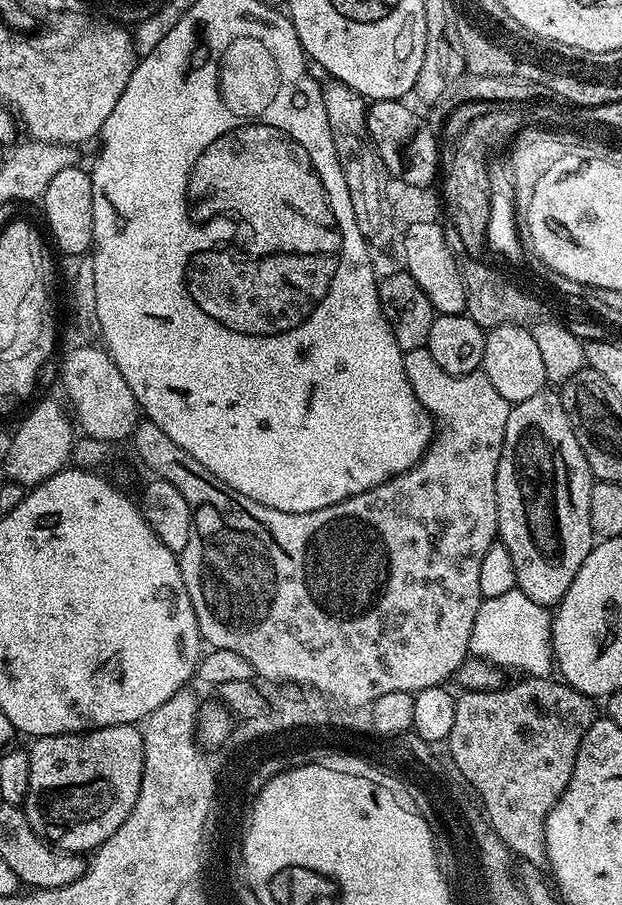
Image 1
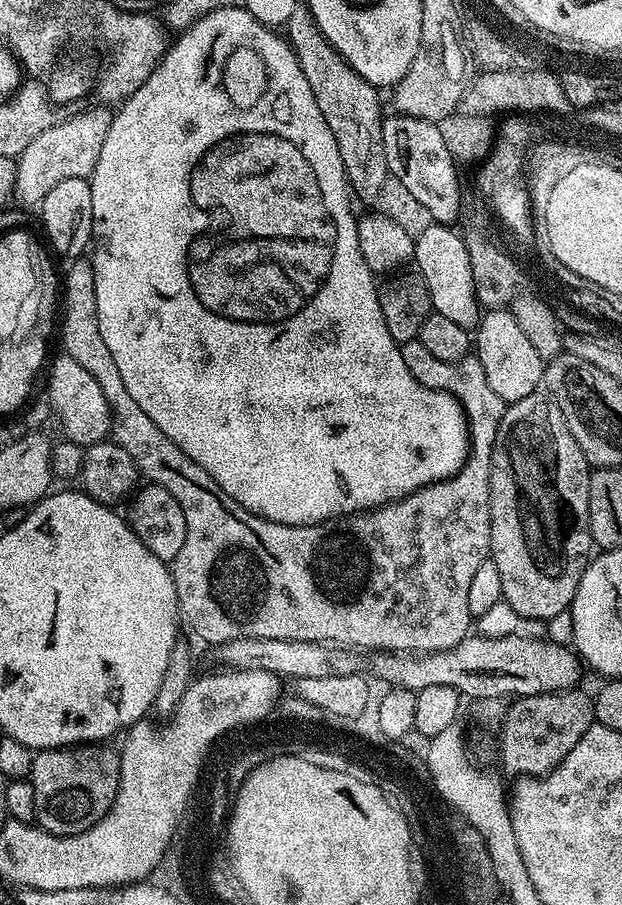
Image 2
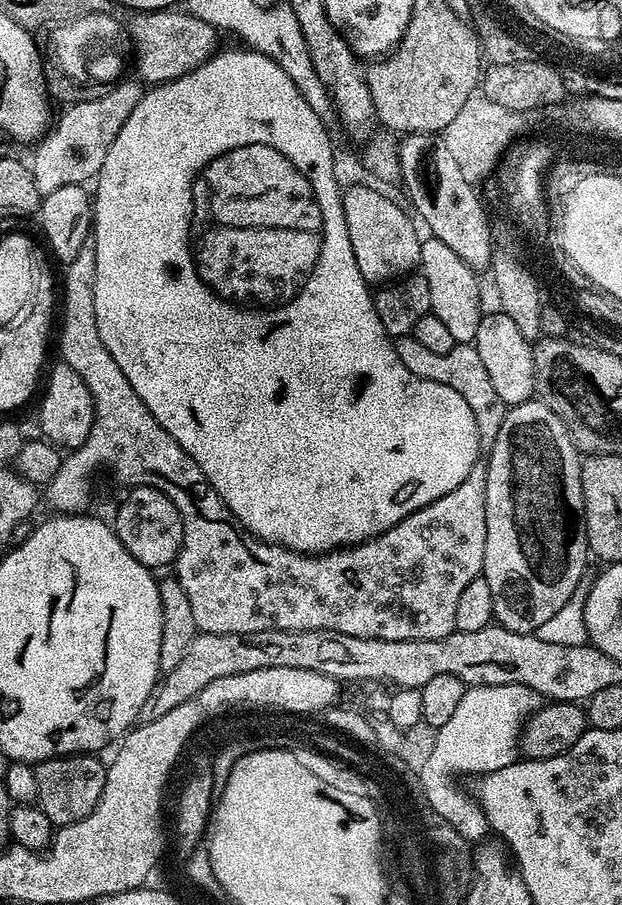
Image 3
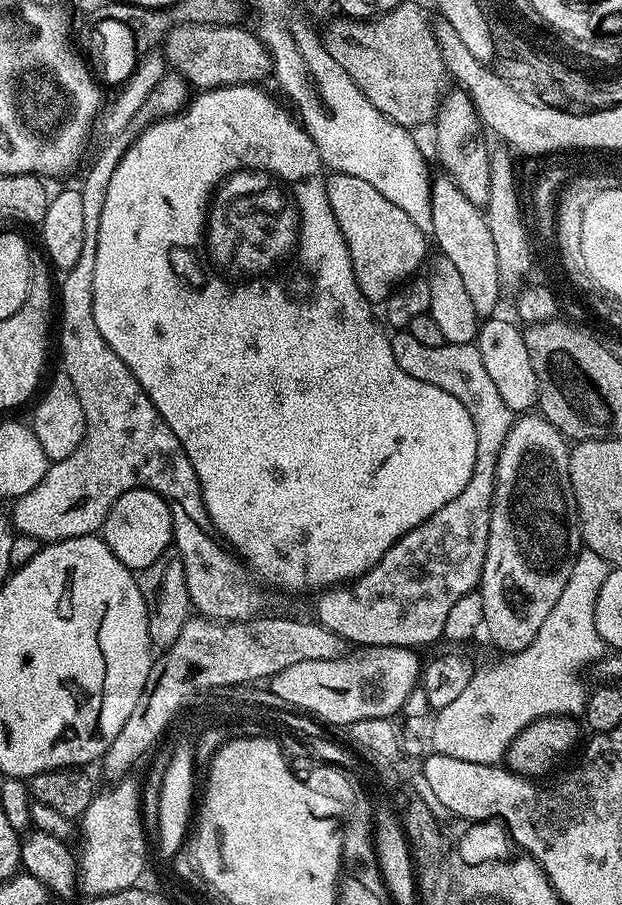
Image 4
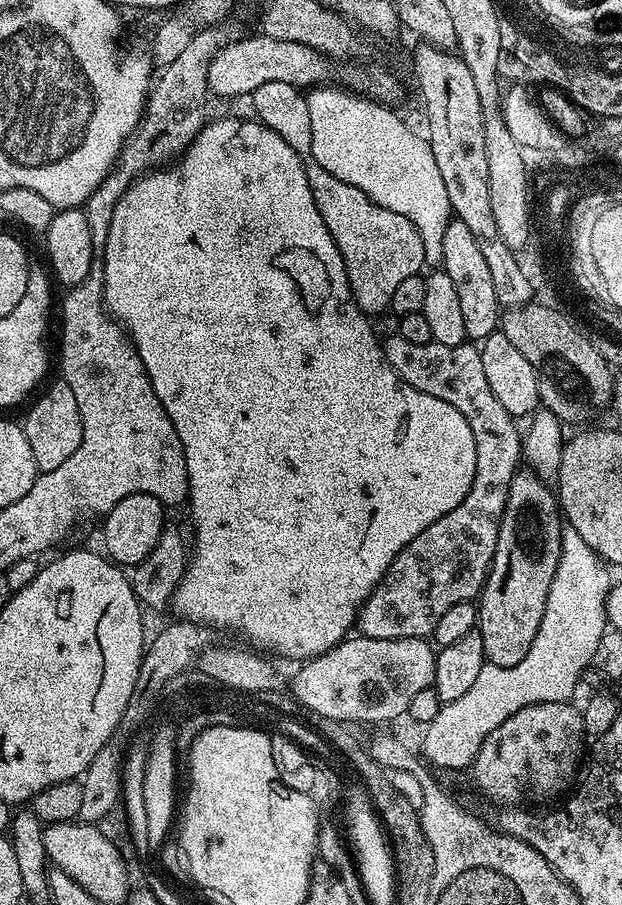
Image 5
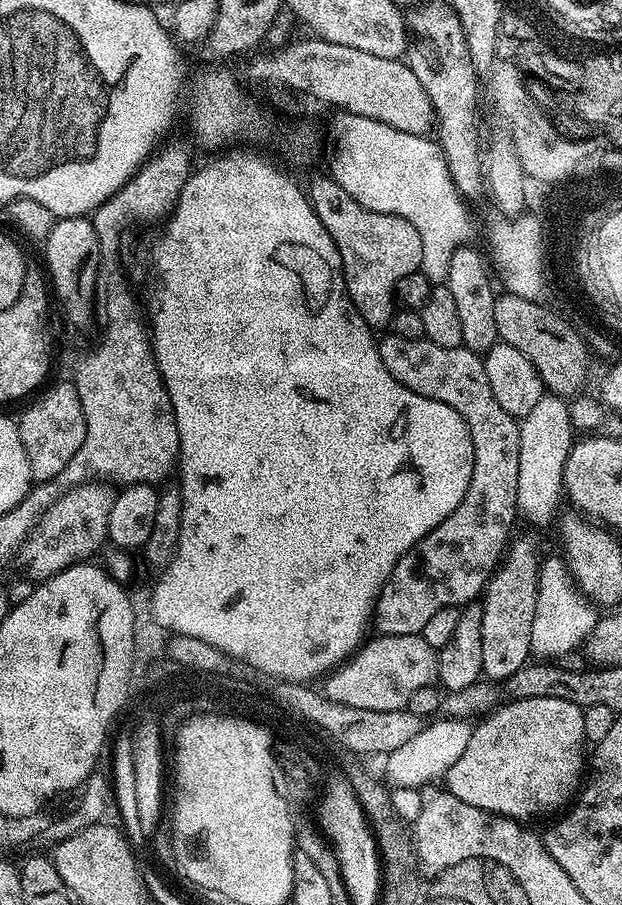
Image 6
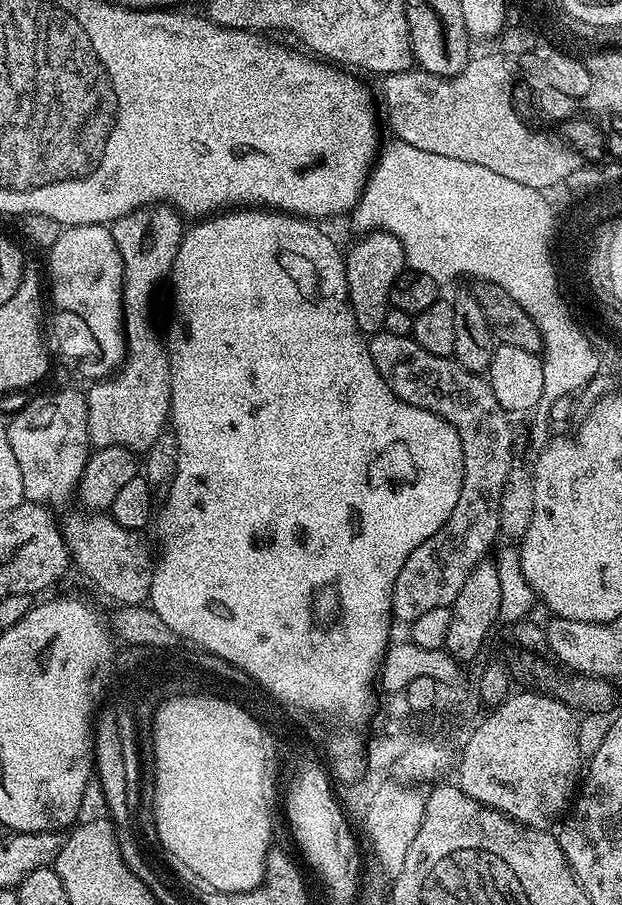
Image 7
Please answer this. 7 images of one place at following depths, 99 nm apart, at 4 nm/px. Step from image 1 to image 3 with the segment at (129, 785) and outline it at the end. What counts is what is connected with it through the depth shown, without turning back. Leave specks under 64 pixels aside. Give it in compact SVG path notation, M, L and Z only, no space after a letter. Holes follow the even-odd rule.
M77 754L75 756L55 756L53 760L44 760L41 764L35 765L36 781L38 782L38 794L36 795L38 807L44 811L46 818L50 818L53 826L63 826L73 824L98 806L98 802L104 793L106 786L106 774L108 769L105 761L100 761L101 757L96 754Z

